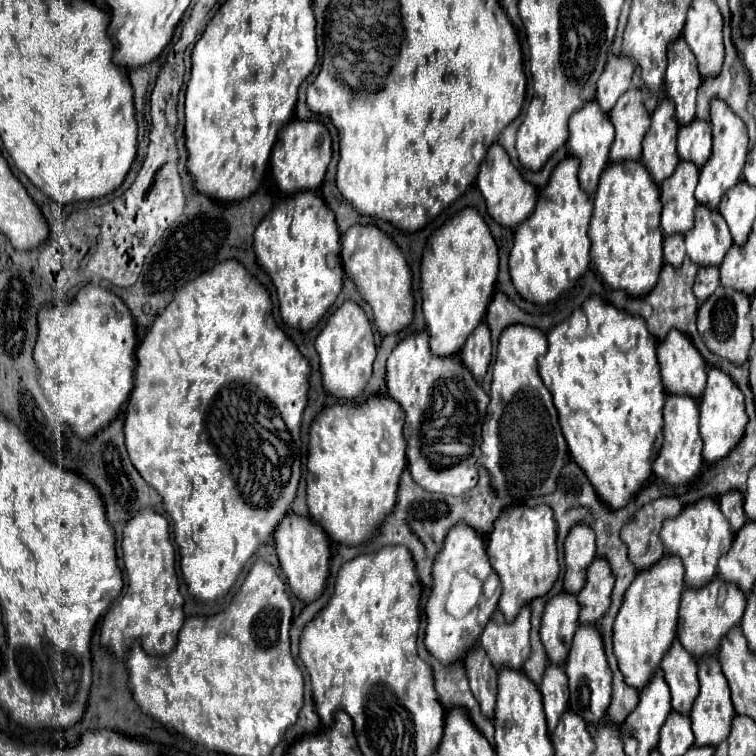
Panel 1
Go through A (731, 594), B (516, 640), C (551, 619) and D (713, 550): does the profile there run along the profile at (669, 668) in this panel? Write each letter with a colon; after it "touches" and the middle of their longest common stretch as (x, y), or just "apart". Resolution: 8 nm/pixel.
A: touches (684, 648)
B: apart
C: apart
D: apart

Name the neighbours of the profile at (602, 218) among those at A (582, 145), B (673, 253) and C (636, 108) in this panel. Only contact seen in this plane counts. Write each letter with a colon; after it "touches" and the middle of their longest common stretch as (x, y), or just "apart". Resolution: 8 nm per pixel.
A: touches (599, 180)
B: touches (662, 250)
C: touches (624, 160)

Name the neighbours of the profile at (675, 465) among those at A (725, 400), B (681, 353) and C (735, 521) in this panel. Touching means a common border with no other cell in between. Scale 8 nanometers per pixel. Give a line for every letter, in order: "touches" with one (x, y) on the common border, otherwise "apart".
A: touches (699, 432)
B: touches (683, 393)
C: apart

